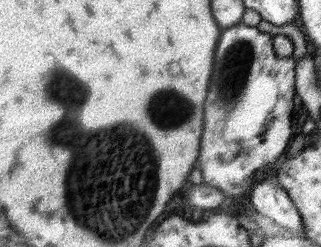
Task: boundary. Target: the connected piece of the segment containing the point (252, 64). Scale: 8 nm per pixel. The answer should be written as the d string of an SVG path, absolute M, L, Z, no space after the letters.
M242 23L221 31L215 50L214 66L204 102L204 132L200 140L200 162L204 183L220 189L227 197L236 197L250 192L258 180L256 170L286 153L292 136L291 113L294 108L296 61L294 56L276 56L272 35L263 33L256 26Z

